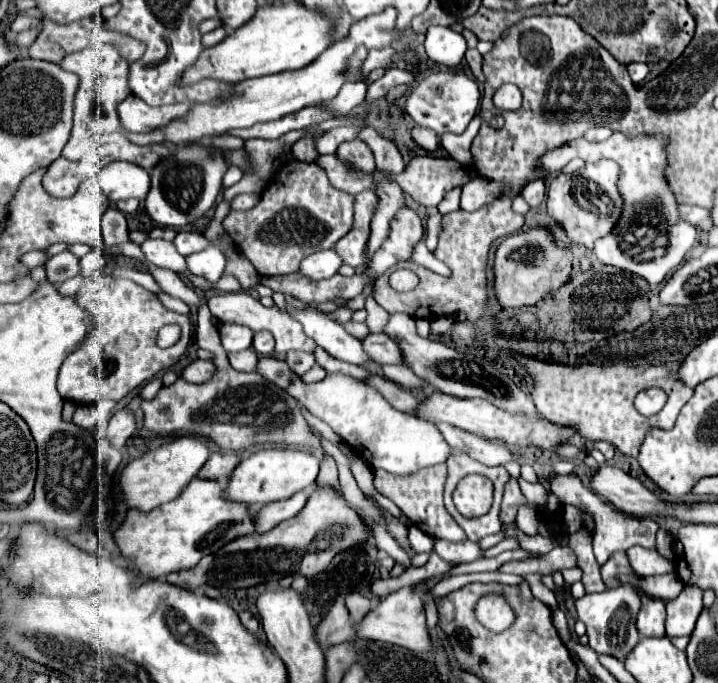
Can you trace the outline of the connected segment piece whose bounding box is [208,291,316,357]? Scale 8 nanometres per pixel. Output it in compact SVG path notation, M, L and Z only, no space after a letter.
M244 291L214 295L214 297L208 299L208 307L210 307L212 315L216 319L220 319L222 323L246 325L254 333L258 333L258 331L270 331L274 335L274 339L276 339L276 349L274 349L276 357L284 357L288 351L308 351L308 353L314 353L314 349L316 349L316 341L312 341L312 339L308 339L304 335L304 329L302 329L300 321L296 321L288 309L282 311L278 305L264 307L254 295L248 295Z

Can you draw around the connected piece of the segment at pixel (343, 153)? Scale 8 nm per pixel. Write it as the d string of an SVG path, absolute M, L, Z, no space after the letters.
M346 141L338 147L338 157L356 169L362 169L366 173L372 173L376 168L375 158L372 157L372 149L364 141Z

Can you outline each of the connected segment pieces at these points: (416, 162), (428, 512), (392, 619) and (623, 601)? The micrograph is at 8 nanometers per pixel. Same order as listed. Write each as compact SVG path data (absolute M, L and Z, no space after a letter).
M414 157L408 167L398 175L396 183L420 205L424 207L436 207L442 197L458 185L464 185L472 179L472 171L468 167L464 167L462 163L450 159L450 157Z
M446 463L434 465L430 469L420 469L414 475L408 477L398 477L392 473L386 473L384 469L378 469L374 473L374 487L376 491L380 491L384 497L388 497L390 501L394 501L402 513L406 513L406 517L412 521L412 525L416 525L418 529L424 529L424 533L436 537L436 539L448 539L448 541L462 541L466 539L462 527L452 519L452 515L446 511L444 501L442 501L442 491L444 491L444 483L446 483Z
M402 587L400 591L390 593L388 597L384 597L378 603L378 607L374 607L362 621L356 623L356 637L392 643L392 645L400 645L400 647L406 647L412 651L430 651L432 641L430 641L428 629L426 629L422 597L418 593L414 593L410 587Z
M620 585L616 589L606 589L602 593L588 593L582 599L574 599L574 607L578 619L586 625L586 635L590 639L590 647L596 653L614 655L620 661L632 651L638 643L640 633L636 629L636 615L640 611L640 593L634 585Z

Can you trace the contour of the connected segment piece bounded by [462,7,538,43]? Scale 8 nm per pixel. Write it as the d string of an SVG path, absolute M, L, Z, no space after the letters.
M480 7L480 11L468 19L464 19L464 27L468 31L472 31L480 41L496 41L508 27L512 27L514 23L518 23L522 17L530 17L536 15L538 9L528 9L528 11L490 11L486 7Z

